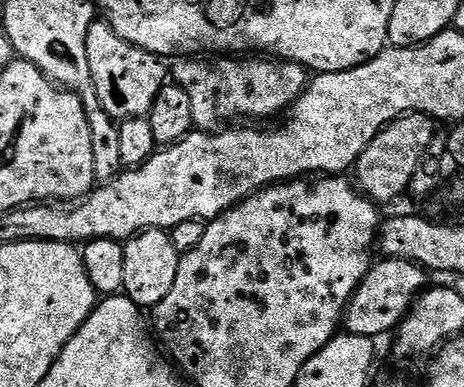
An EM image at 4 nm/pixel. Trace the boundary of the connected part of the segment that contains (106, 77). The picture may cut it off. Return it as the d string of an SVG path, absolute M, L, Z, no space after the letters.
M95 19L88 27L88 39L86 40L88 51L88 71L92 79L92 87L96 91L96 99L100 99L100 107L115 123L121 123L137 117L149 118L152 111L152 103L156 103L156 95L168 84L168 65L163 58L154 53L144 51L126 39L120 39L116 31L104 19Z

